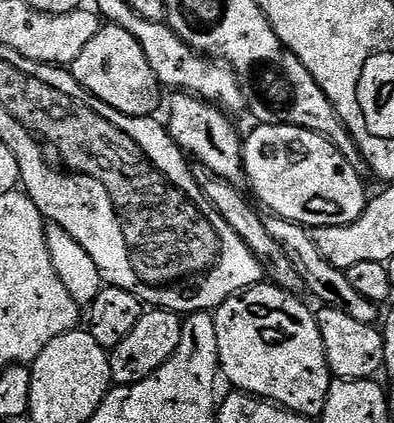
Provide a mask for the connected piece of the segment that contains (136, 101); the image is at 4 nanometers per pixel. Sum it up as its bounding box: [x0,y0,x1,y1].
[69,24,161,116]

